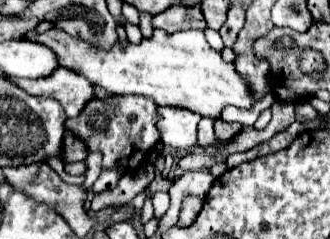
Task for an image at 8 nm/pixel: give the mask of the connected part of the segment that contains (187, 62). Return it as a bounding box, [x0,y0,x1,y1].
[29,28,255,118]

